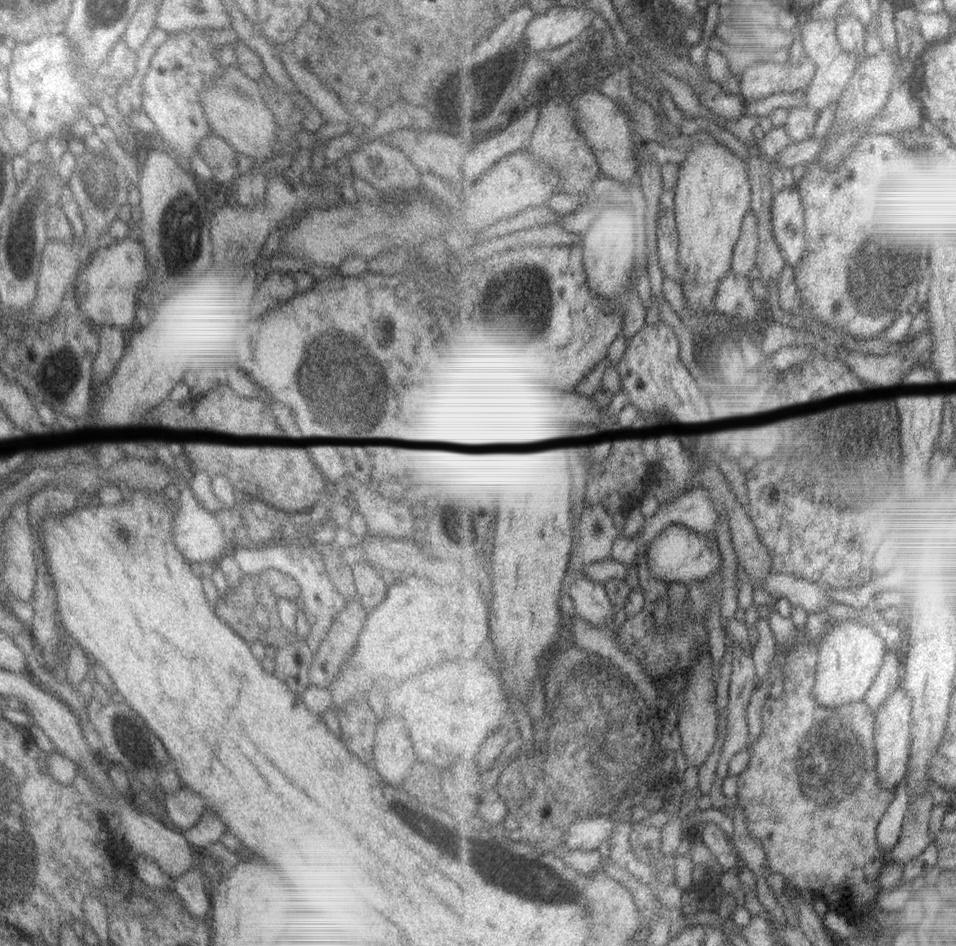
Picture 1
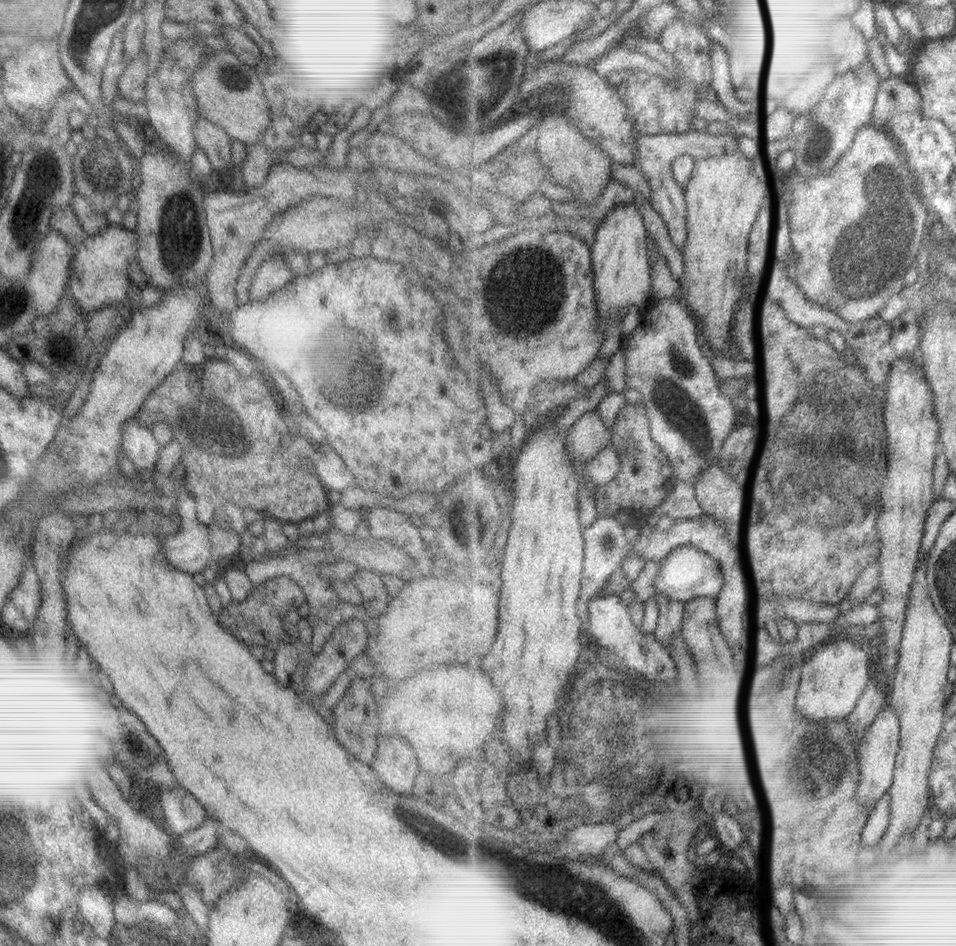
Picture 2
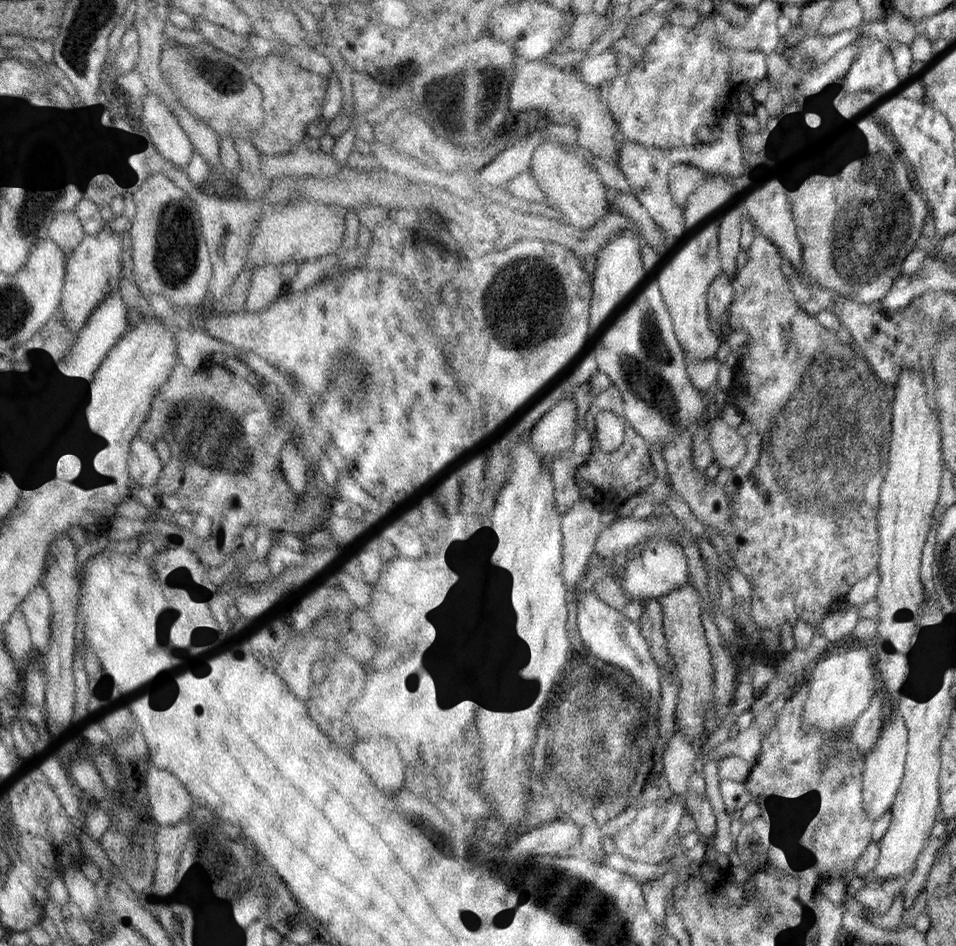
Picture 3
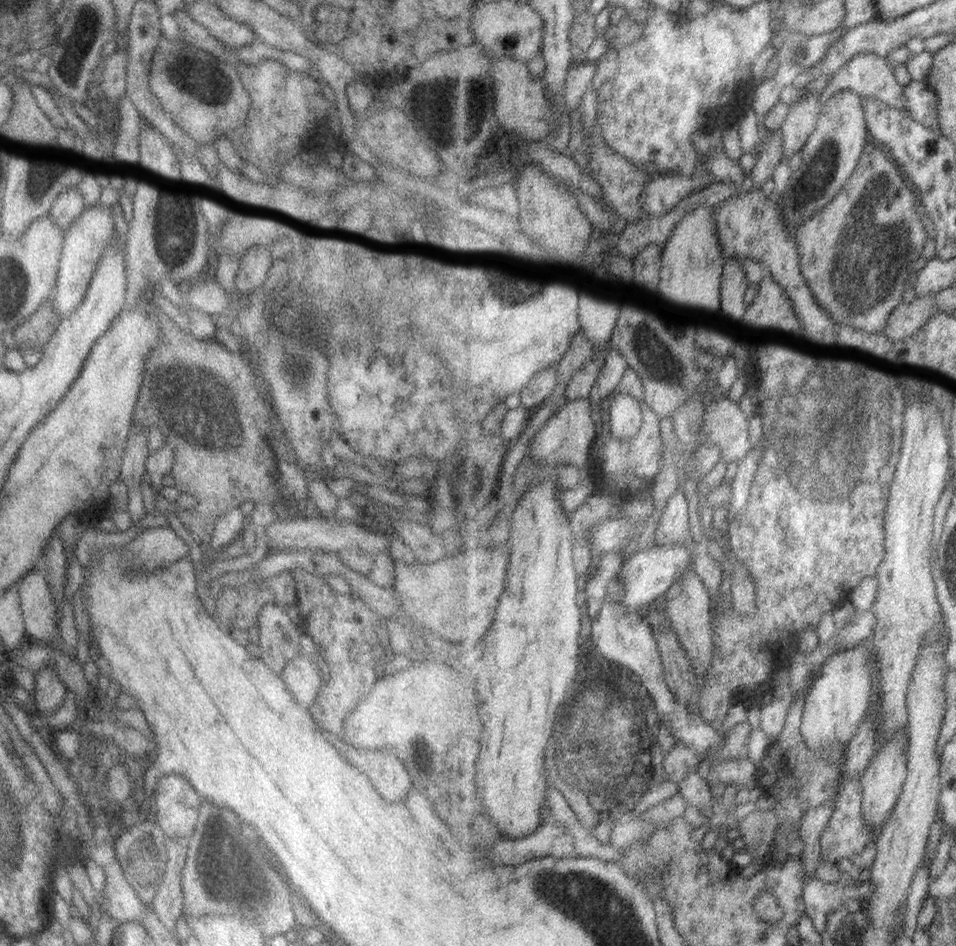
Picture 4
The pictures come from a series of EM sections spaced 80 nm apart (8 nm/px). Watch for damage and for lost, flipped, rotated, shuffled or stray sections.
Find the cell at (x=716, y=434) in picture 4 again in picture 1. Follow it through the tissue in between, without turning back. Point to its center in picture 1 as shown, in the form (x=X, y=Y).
(x=767, y=440)

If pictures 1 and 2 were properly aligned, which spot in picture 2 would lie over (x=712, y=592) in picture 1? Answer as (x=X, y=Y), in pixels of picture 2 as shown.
(x=730, y=606)

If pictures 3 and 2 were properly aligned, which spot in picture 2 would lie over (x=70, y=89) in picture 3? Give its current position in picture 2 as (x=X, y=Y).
(x=71, y=88)

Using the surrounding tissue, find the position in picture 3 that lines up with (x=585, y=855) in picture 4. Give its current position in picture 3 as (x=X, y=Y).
(x=582, y=855)

